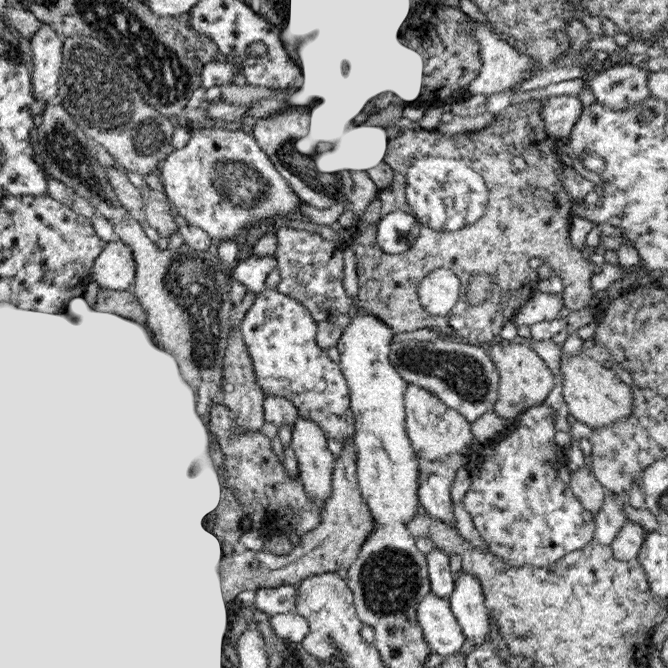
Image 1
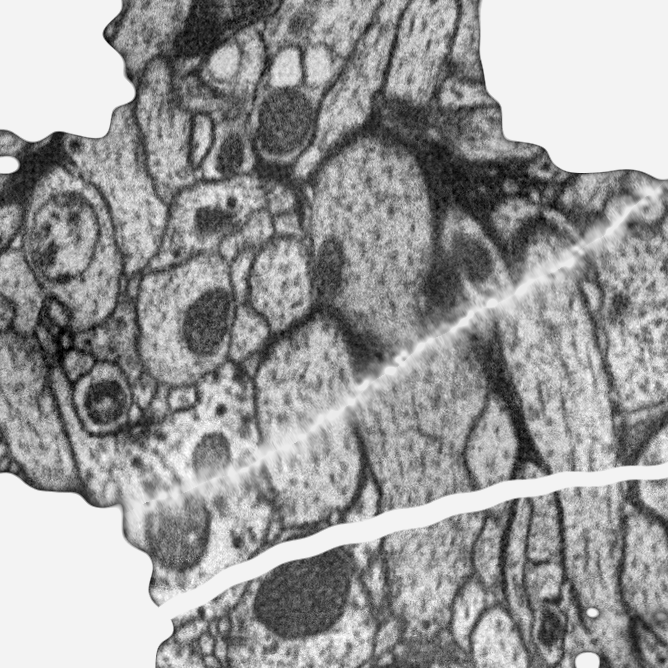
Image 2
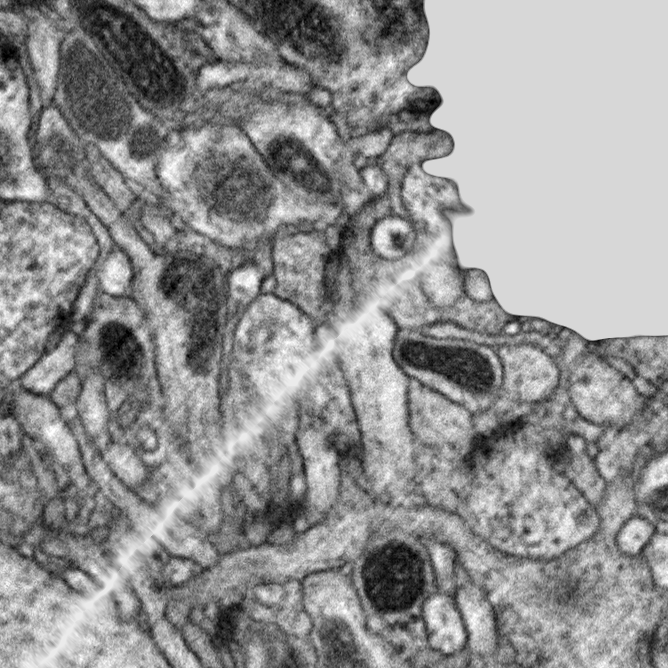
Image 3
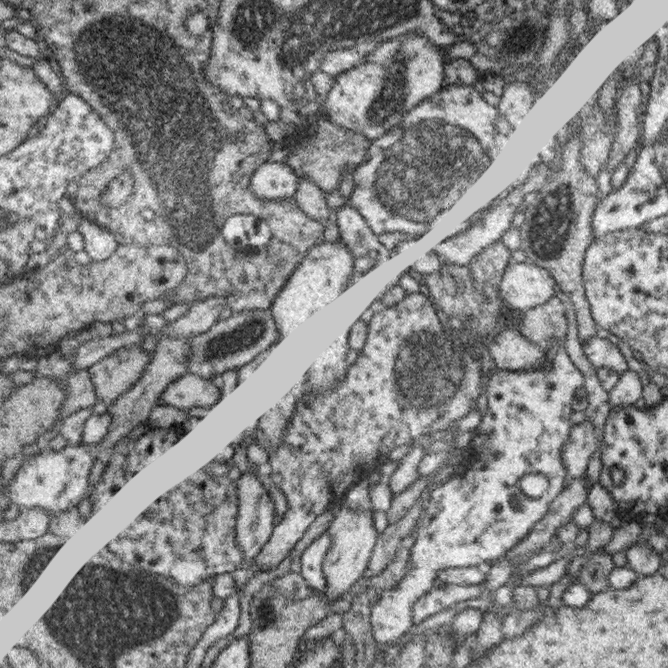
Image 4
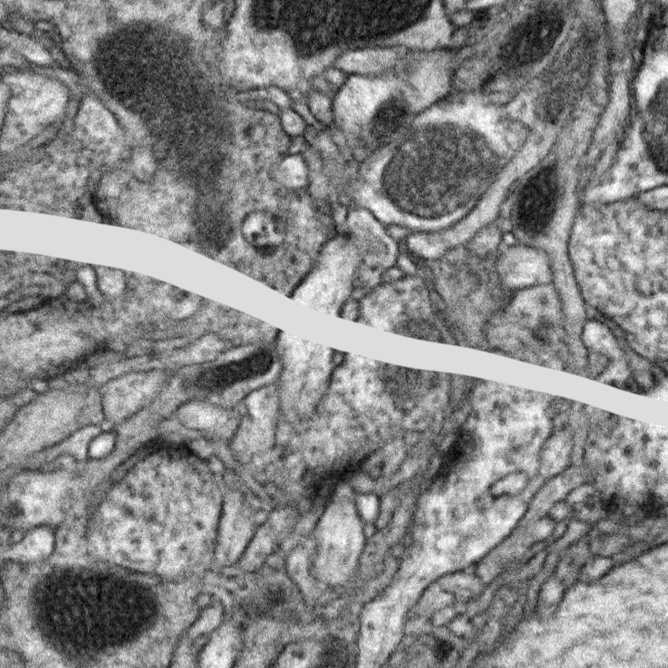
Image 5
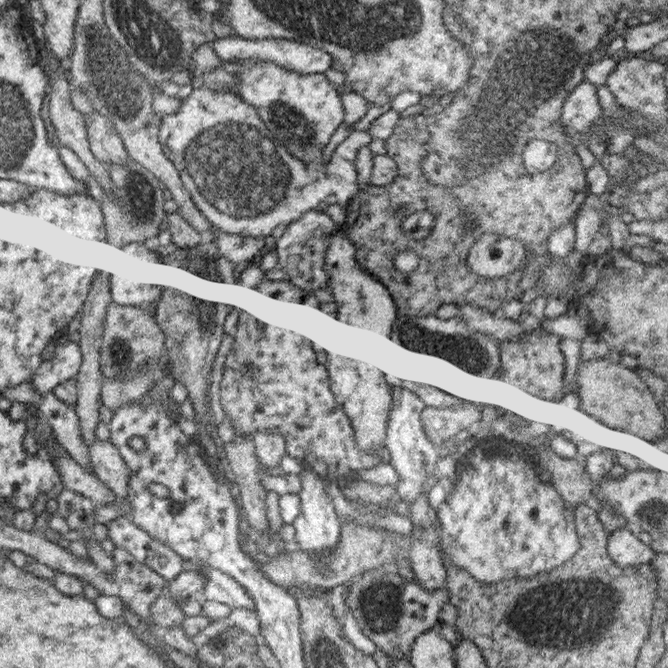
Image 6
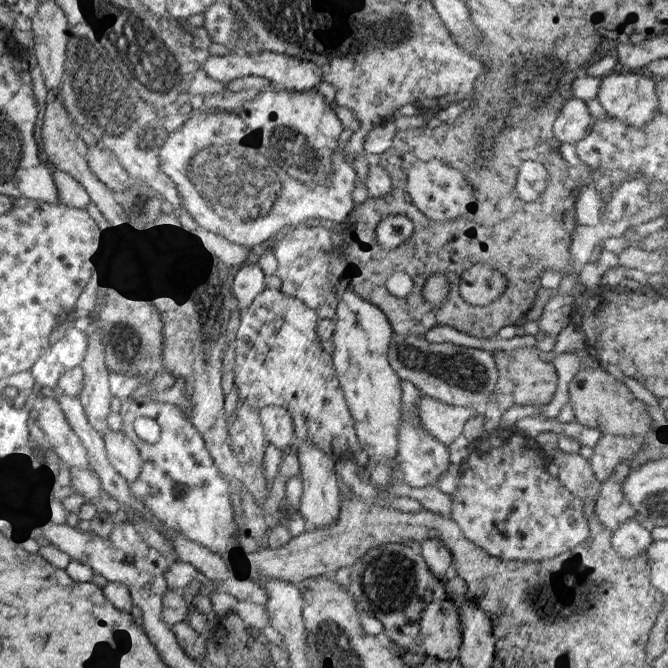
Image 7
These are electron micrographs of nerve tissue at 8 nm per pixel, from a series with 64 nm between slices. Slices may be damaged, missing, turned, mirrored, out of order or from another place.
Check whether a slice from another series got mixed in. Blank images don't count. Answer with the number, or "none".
2

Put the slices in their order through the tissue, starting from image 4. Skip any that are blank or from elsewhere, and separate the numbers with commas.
4, 5, 6, 7, 3, 1

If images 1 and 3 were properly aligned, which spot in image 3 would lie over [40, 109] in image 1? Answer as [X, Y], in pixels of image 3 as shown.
[36, 113]

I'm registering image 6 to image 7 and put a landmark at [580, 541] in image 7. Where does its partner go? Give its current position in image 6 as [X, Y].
[576, 553]

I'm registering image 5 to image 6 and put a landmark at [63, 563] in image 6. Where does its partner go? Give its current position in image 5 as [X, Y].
[594, 554]

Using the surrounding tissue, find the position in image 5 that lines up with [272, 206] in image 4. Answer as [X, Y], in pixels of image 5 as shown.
[288, 201]

